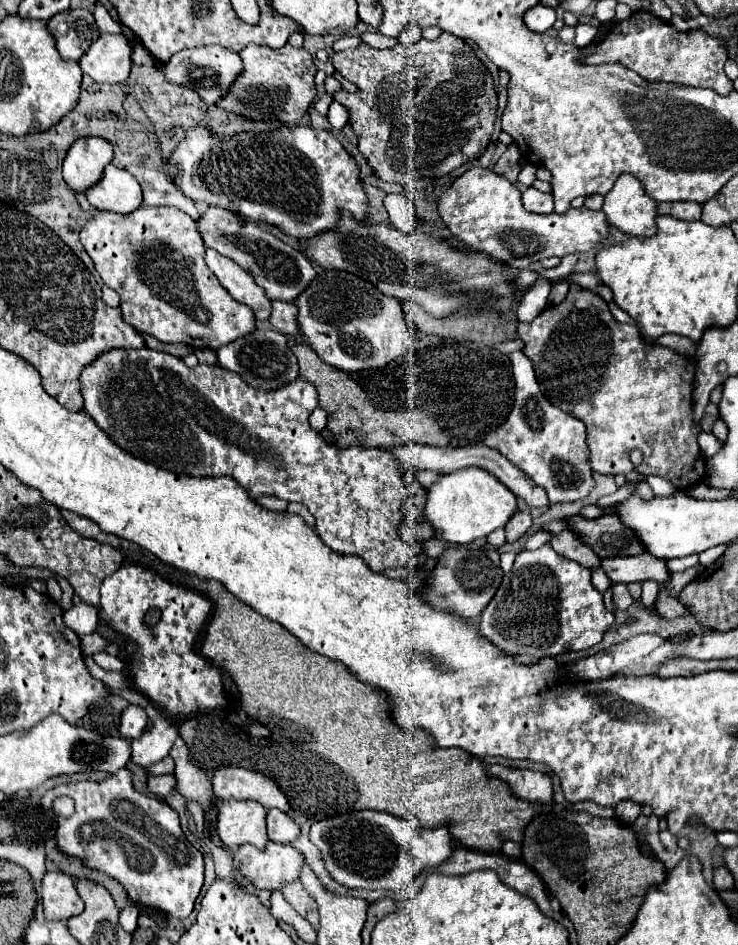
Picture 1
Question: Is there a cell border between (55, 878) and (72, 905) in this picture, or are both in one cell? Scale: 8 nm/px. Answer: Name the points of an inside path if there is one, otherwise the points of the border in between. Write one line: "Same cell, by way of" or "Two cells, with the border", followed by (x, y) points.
Same cell, by way of (56, 894)

